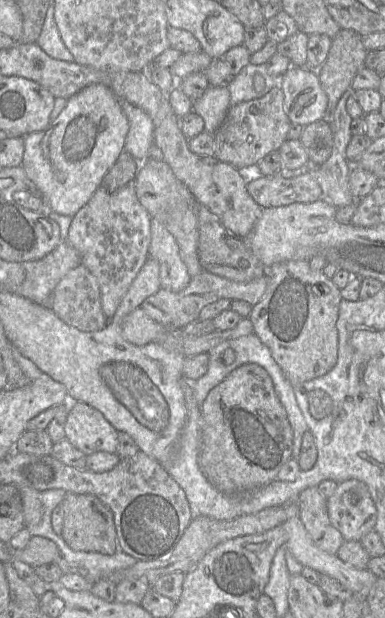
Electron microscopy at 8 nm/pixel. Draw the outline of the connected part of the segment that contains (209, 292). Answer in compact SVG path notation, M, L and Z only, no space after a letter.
M202 270L198 275L191 278L189 284L183 290L172 292L160 288L155 294L147 297L140 307L150 318L168 330L181 330L198 321L199 314L205 306L220 299L243 300L254 306L264 296L266 287L266 275L247 283L240 283Z

